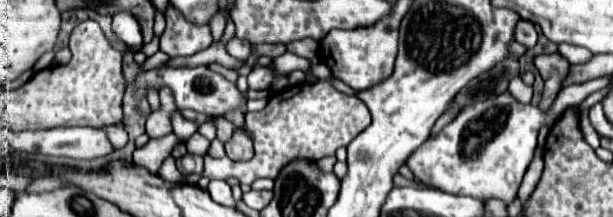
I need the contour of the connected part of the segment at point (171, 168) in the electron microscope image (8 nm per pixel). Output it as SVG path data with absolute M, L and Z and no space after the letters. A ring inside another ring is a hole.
M168 156L168 158L164 160L164 164L160 166L158 174L160 174L164 180L170 180L170 182L184 182L184 174L178 172L178 168L176 168L172 156Z

